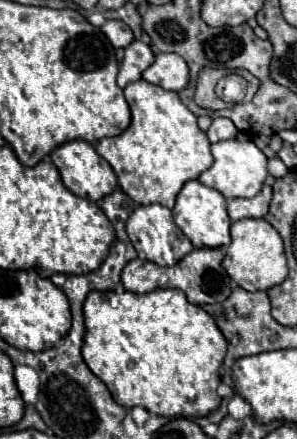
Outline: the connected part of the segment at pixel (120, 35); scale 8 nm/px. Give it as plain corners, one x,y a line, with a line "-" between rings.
108,20
108,22
114,22
112,28
110,28
112,46
116,46
116,48
126,48
126,46
134,40
134,34
130,32
130,28
128,28
122,20

